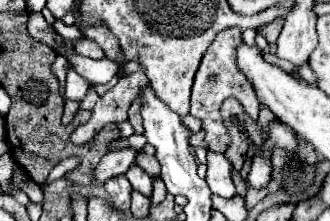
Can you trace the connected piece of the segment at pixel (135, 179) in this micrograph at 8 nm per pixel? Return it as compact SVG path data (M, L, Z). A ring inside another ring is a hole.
M134 164L134 168L130 172L126 172L126 178L130 180L134 190L140 190L140 194L152 196L152 178L140 166Z

